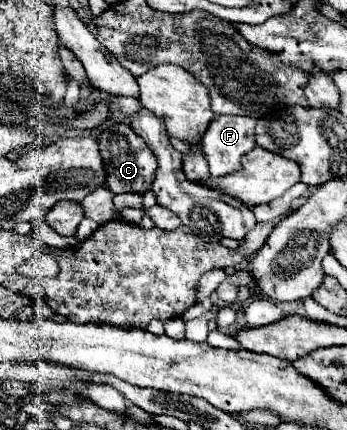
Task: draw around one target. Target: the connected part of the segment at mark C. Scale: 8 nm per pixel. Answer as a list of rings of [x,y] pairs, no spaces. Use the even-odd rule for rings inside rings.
[[[112,124],[108,130],[102,132],[100,136],[100,154],[106,164],[106,188],[112,194],[122,194],[122,192],[136,192],[144,194],[152,190],[152,182],[156,176],[156,156],[152,150],[146,146],[146,142],[134,134],[134,130],[126,124]]]

